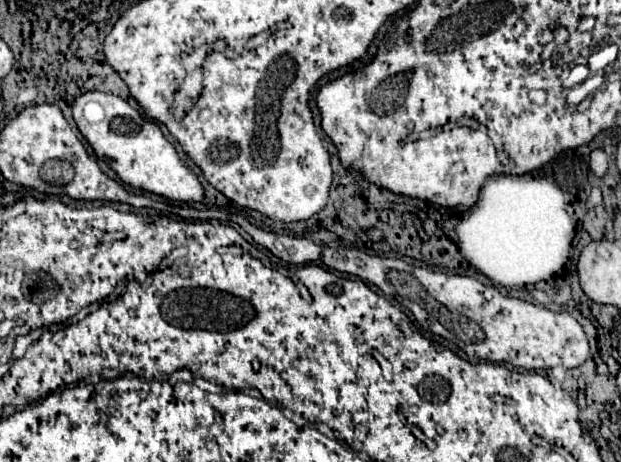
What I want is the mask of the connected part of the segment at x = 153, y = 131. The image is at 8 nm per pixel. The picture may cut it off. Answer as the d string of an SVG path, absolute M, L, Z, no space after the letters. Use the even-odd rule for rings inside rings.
M89 91L75 99L73 117L79 131L95 149L95 155L103 159L123 183L163 195L173 201L203 201L205 191L197 175L181 161L175 147L161 133L159 125L147 121L135 107L131 107L123 97L113 93ZM93 105L93 107L91 107ZM89 109L97 113L87 113Z

